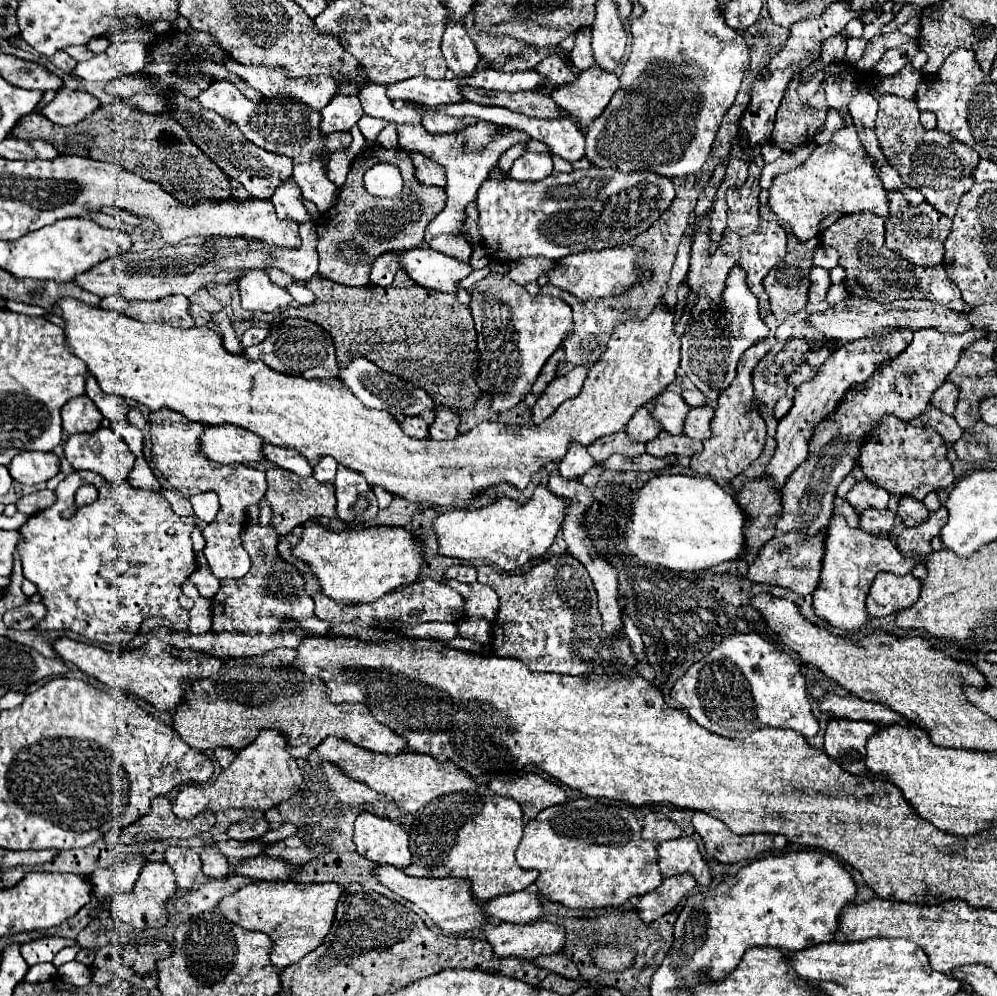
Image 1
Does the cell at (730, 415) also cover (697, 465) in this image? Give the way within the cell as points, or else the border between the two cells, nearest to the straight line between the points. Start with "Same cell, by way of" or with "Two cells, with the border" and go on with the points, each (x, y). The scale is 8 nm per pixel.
Same cell, by way of (720, 439)

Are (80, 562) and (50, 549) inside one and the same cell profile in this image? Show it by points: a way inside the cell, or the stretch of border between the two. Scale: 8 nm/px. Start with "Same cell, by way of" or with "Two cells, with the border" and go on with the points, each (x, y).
Same cell, by way of (61, 570)

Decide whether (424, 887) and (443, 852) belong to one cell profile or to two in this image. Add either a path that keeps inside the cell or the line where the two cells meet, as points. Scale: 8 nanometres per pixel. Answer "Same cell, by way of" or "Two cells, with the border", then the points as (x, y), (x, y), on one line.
Two cells, with the border (403, 869), (407, 875), (413, 877), (454, 877), (466, 879), (470, 881), (470, 890), (474, 898), (483, 903)

